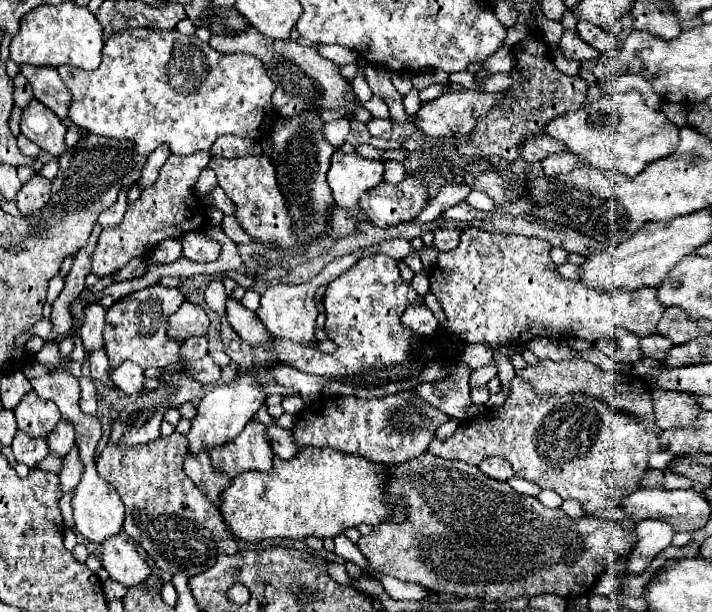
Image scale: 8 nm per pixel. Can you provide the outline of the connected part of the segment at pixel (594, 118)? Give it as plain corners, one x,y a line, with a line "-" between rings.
638,90
626,94
606,94
586,110
558,116
548,122
546,134
568,144
568,150
580,156
580,164
618,170
626,176
636,176
648,164
670,156
680,140
680,128
672,124
664,112
648,108

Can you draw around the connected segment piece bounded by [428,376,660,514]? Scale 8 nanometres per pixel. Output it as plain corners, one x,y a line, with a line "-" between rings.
518,376
510,382
510,388
512,392
504,408
488,410
480,418
480,422
478,418
460,422
458,430
450,438
432,440
428,452
440,458
462,460
472,466
478,466
488,456
506,458
512,464
516,476
532,480
540,488
550,488
558,492
564,500
574,498
582,502
582,508
586,510
586,514
594,514
596,510
608,508
618,498
628,496
638,488
642,474
648,468
648,456
660,450
658,430
644,432
640,420
628,414
616,414
610,406
606,406
602,400
596,400
592,396
572,394
562,398
554,398
554,396
538,398
536,392
532,392
532,386

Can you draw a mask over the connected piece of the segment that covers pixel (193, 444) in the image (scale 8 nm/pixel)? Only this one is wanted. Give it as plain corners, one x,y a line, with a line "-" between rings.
236,372
236,378
224,386
218,386
210,390
198,404
198,414
192,420
190,432
186,434
188,438
188,452
198,454
200,450
212,450
216,446
228,444
228,440
234,440
242,428
250,422
252,414
264,404
266,392
262,384
258,382
256,376

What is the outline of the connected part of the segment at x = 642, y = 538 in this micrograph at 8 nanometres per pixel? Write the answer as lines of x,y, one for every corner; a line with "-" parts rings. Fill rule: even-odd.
642,520
636,524
636,548
632,550
624,574
640,576
650,562
672,542
674,528
668,528
662,520

